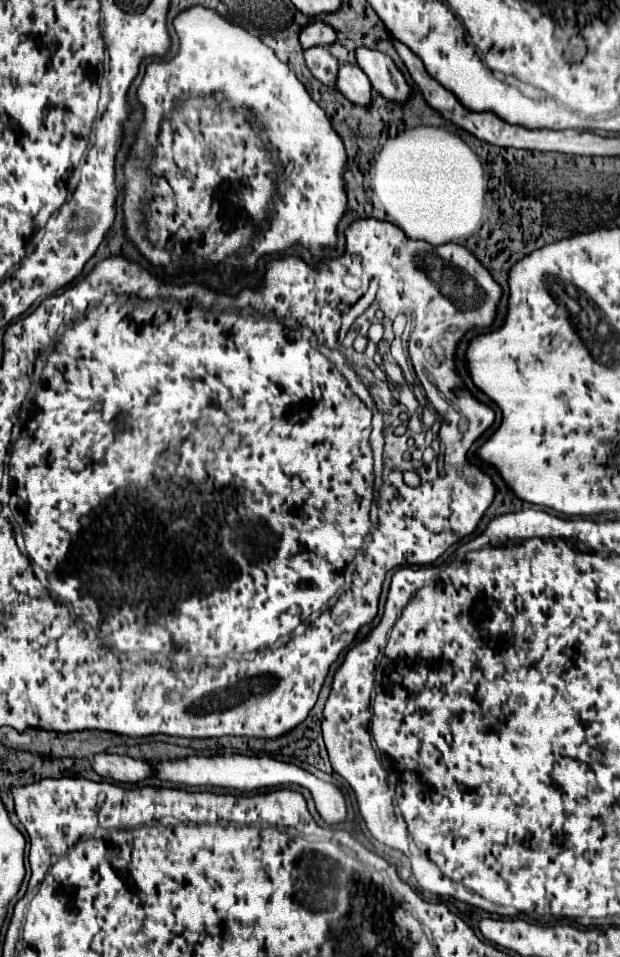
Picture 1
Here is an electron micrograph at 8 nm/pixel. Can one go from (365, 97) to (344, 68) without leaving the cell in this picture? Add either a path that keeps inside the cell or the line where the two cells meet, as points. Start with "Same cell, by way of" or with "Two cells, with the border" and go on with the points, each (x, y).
Same cell, by way of (355, 83)

